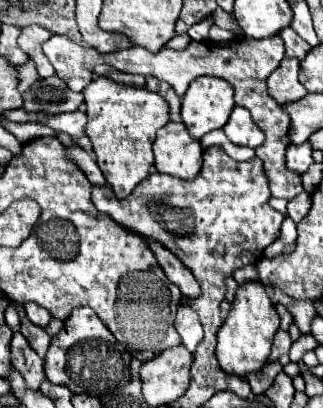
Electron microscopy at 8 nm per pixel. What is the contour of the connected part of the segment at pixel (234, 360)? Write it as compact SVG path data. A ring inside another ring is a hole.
M250 282L240 286L232 302L232 310L218 330L216 358L220 368L226 374L234 374L234 376L248 376L252 372L260 372L268 362L272 338L278 332L278 326L280 326L280 318L266 288L260 282Z

